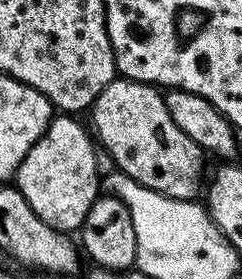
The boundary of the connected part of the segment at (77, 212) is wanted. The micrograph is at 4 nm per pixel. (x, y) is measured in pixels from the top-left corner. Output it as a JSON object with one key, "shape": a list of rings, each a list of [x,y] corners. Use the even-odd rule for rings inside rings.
{"shape":[[[67,113],[56,114],[33,149],[29,149],[17,172],[19,192],[33,213],[37,213],[45,225],[64,233],[75,233],[82,228],[89,209],[101,191],[99,167],[95,164],[96,144],[88,128],[83,128],[75,119],[78,118]]]}

